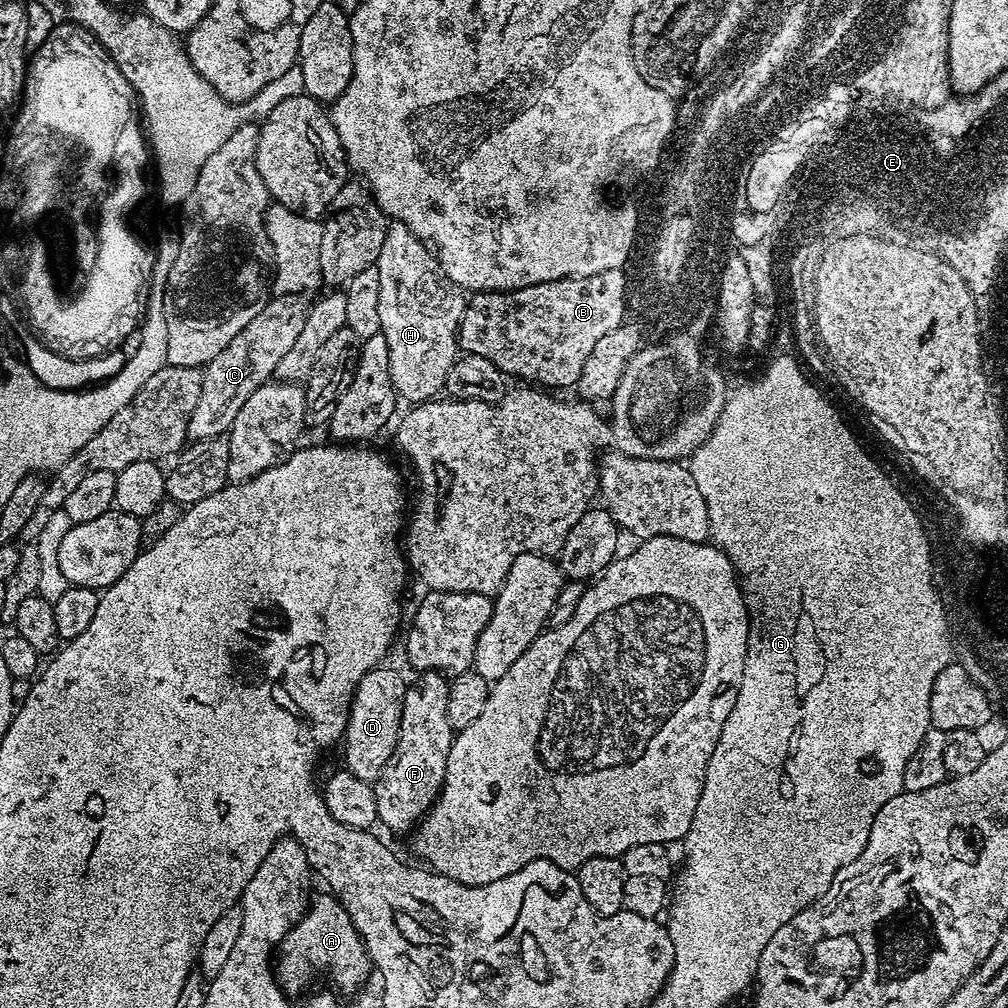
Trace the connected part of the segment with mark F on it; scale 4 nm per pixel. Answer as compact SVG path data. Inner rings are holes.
M420 672L417 680L404 689L402 702L402 718L398 730L398 742L394 746L394 754L390 762L382 770L376 781L376 819L385 824L392 832L408 832L419 825L429 808L440 795L440 788L444 785L444 767L448 761L448 751L454 739L450 722L446 718L446 694L448 693L448 680L438 672Z

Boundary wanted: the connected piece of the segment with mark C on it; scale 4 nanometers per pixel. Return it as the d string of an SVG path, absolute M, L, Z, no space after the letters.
M273 295L260 312L250 318L249 324L230 338L230 346L203 365L202 394L198 394L198 406L194 406L194 414L190 414L189 441L225 435L234 418L238 418L238 410L242 410L246 398L275 377L278 362L282 362L283 355L294 346L304 325L306 304L302 301L300 296Z

